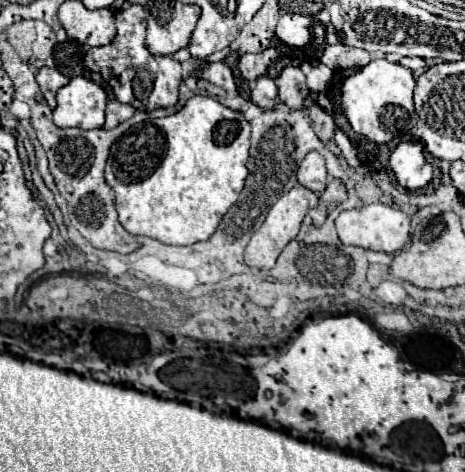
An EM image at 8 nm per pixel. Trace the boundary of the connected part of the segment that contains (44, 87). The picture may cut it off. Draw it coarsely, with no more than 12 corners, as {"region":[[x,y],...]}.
{"region":[[52,67],[36,73],[36,83],[48,105],[56,107],[56,91],[70,79]]}

